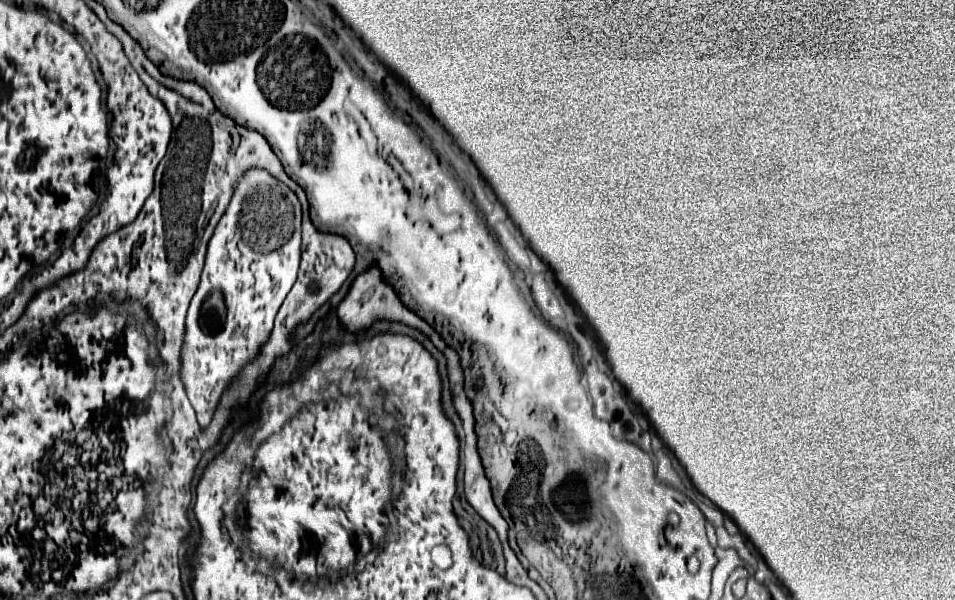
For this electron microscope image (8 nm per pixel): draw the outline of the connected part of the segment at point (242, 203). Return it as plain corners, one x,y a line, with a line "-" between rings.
249,170
247,176
241,176
239,182
235,184
235,196
231,196
231,202
225,210
225,214
221,216
221,220
217,222
215,226
215,232
209,240
209,246
207,246
207,256
205,256
205,268
201,273
201,284
189,304
189,310
187,310
187,320
185,320
185,340
183,340
183,348
181,348
181,382
187,390
187,398
191,402
191,406
195,408
197,412
197,420
201,426
207,426
213,412
215,412
215,406
221,398
221,392
225,390
227,382
239,374
239,370
249,362
253,360
253,356
257,354
259,346
269,338
271,334
271,328
273,328
273,318
279,310
279,306
283,304
285,296
289,294
289,290
293,288
295,280
297,280
297,270
299,270
299,260
301,260
301,204
299,204
299,198
295,196
295,192
279,182
273,174
269,174
267,170

